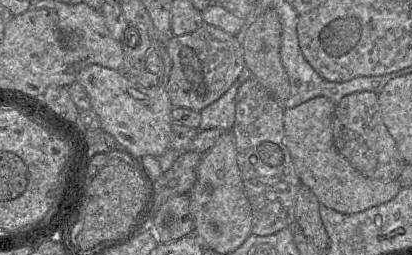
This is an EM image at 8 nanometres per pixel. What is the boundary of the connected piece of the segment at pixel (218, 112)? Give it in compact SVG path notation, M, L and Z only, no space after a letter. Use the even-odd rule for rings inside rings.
M245 66L232 86L215 102L203 108L200 112L201 121L198 131L219 128L231 131L236 114L236 96L241 84L252 78L251 71Z

